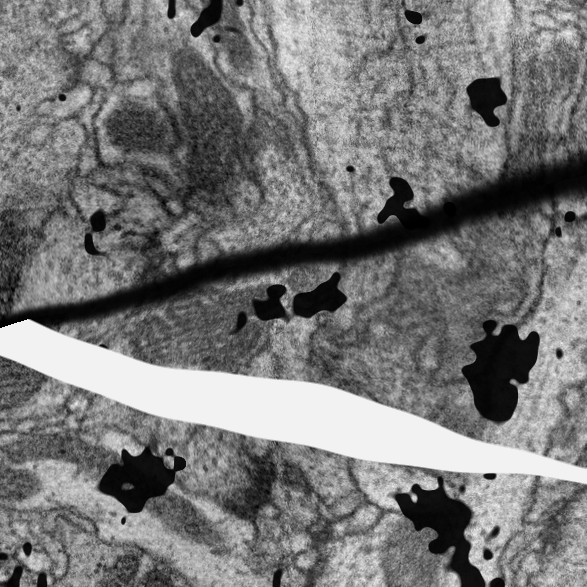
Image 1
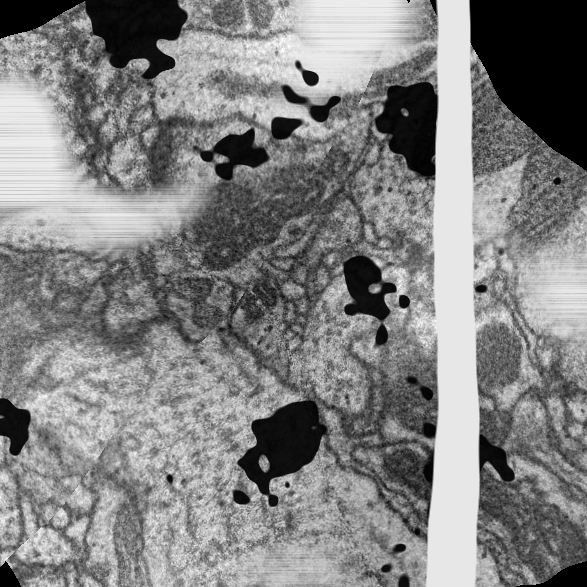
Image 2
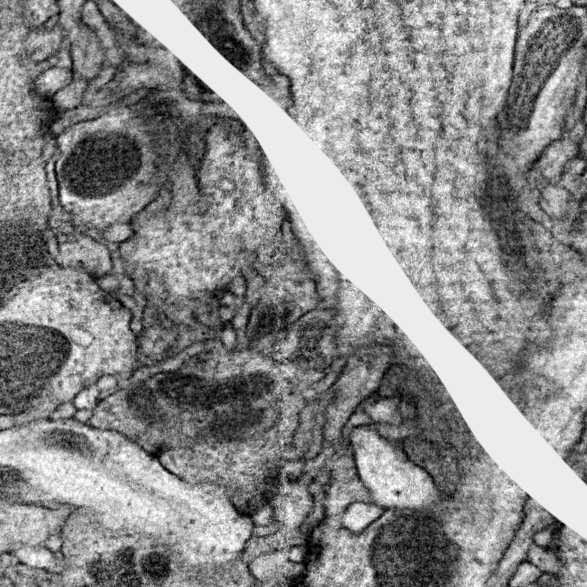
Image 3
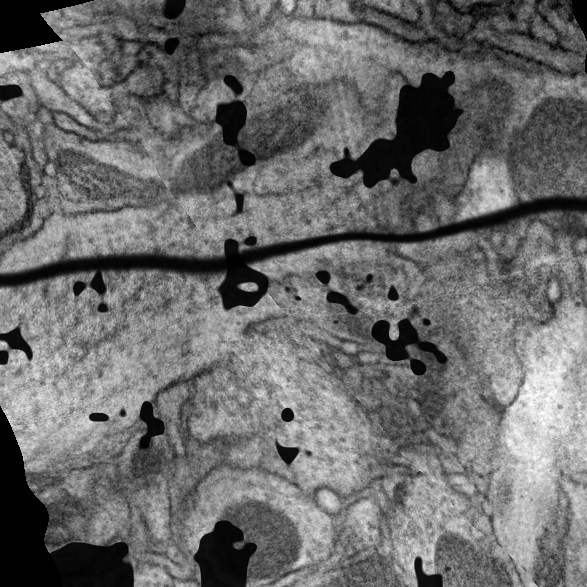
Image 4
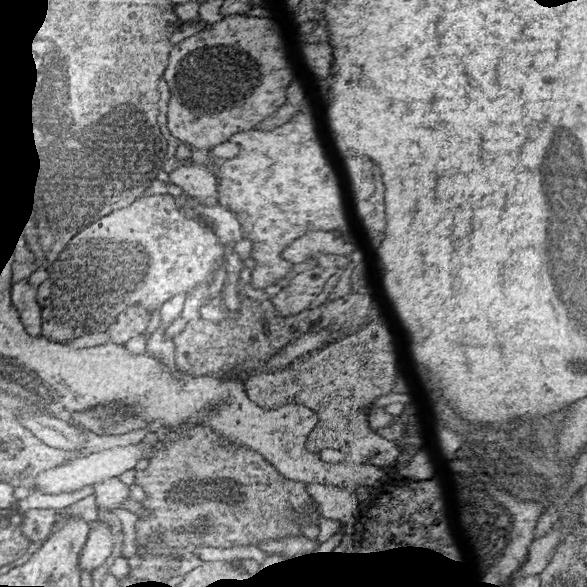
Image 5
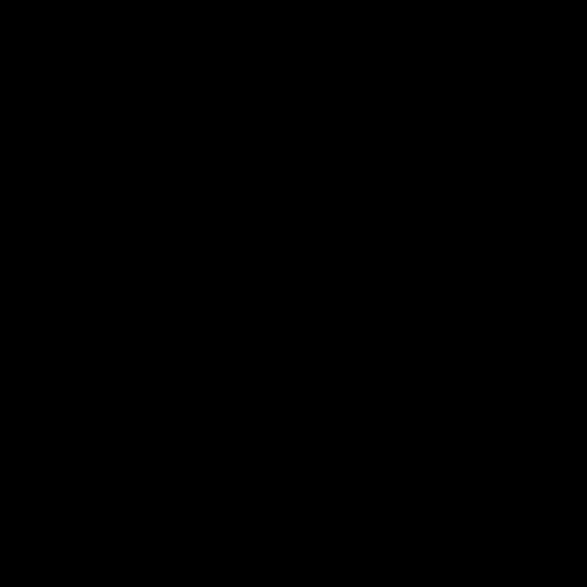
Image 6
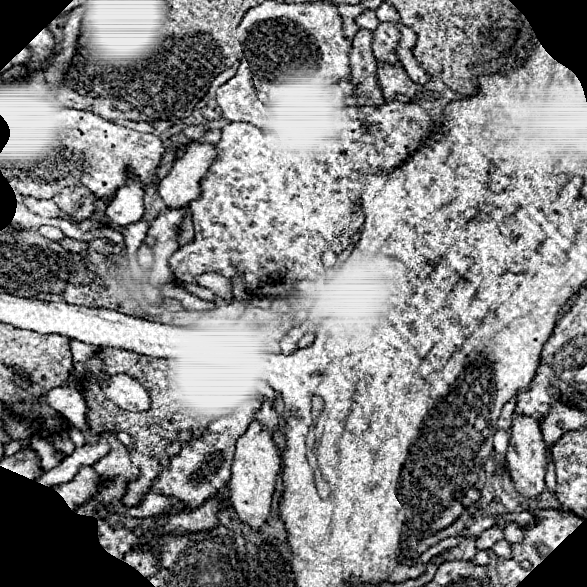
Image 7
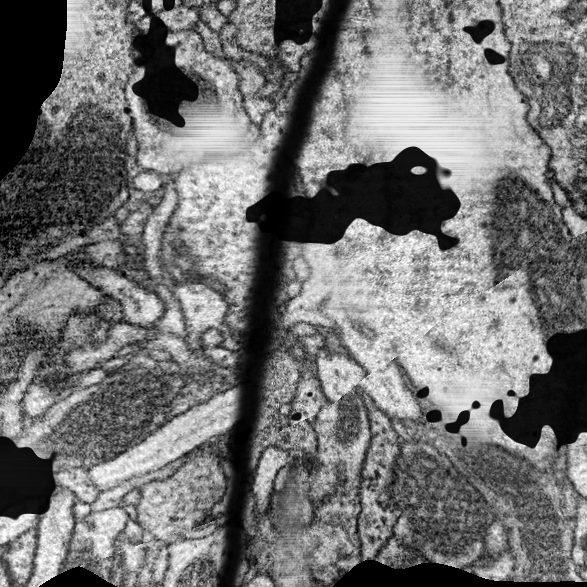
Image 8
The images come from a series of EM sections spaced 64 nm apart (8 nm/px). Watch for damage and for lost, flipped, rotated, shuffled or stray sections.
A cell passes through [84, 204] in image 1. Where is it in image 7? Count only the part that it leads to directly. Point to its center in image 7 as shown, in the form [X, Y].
[180, 187]

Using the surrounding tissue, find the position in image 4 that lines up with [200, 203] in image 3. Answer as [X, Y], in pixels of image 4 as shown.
[271, 425]

